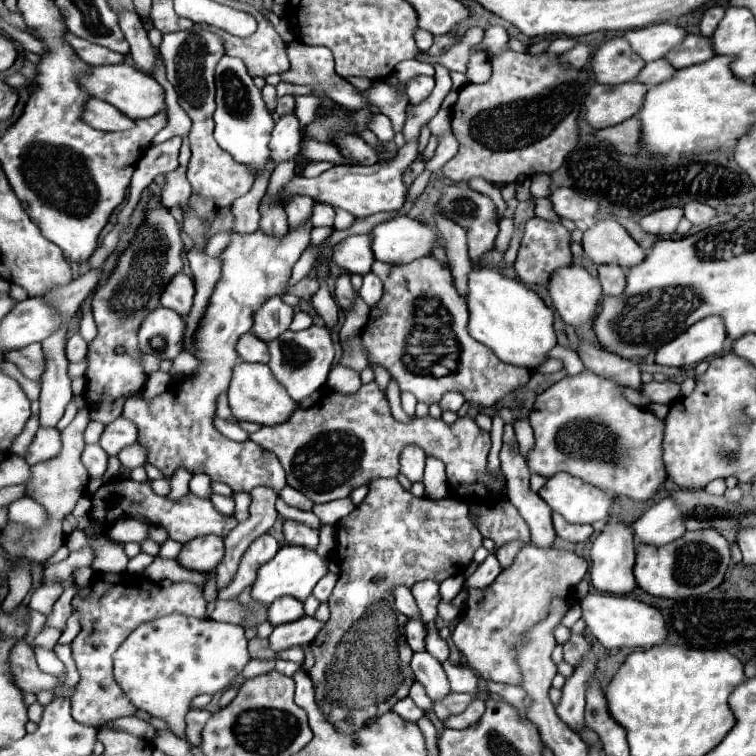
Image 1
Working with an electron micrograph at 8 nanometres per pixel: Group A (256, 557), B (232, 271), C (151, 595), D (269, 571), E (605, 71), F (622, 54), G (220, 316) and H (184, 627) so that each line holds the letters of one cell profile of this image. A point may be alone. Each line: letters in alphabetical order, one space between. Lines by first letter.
A
B G
C
D
E F
H

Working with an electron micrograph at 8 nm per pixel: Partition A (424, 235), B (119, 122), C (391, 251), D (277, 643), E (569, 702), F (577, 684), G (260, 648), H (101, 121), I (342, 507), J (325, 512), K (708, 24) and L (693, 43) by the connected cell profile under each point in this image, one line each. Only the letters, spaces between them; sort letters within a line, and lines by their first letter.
A C
B H
D
E F
G
I J
K
L

